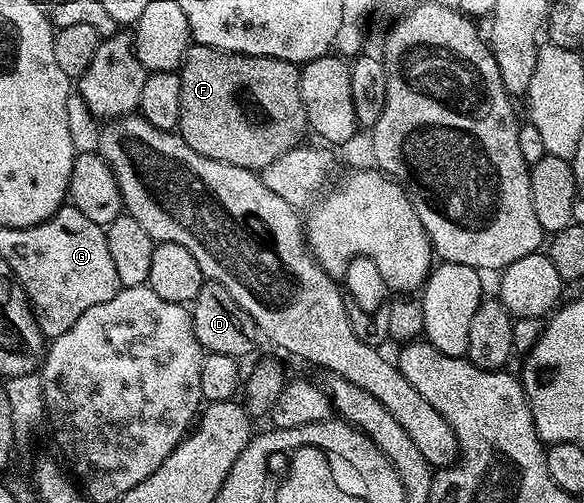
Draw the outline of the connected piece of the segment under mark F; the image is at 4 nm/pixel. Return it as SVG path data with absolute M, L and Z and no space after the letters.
M192 45L178 71L181 80L181 116L177 133L193 152L201 152L209 160L233 164L256 172L263 171L279 156L298 147L308 133L305 105L299 87L300 67L294 62L262 58L248 54L231 54L208 46Z

